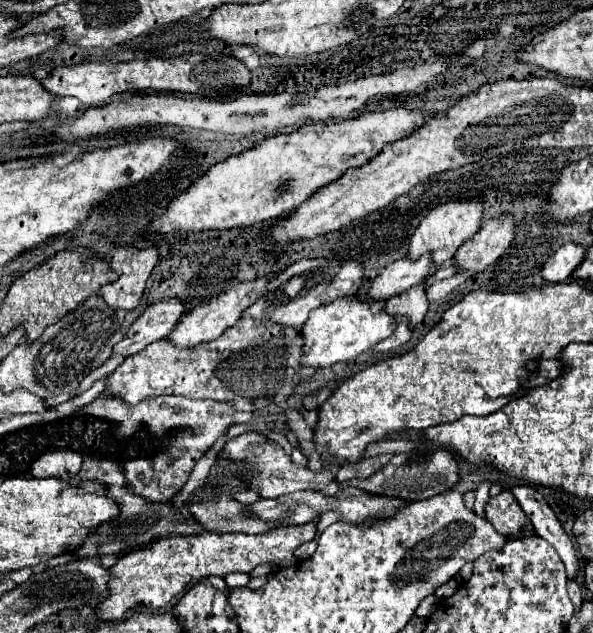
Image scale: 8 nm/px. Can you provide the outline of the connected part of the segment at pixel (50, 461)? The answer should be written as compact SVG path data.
M58 450L40 456L34 466L32 474L36 478L64 478L64 480L74 480L78 470L82 466L82 456L74 450Z

